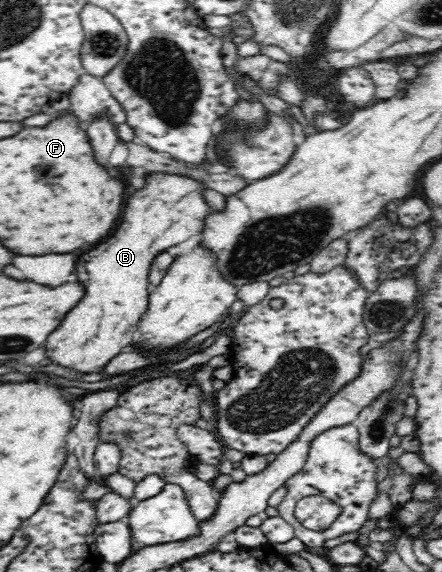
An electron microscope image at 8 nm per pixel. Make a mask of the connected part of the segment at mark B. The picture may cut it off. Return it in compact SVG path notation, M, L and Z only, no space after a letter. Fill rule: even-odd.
M149 171L141 188L127 192L125 210L113 236L79 256L77 282L84 293L45 342L52 362L82 373L100 373L107 361L129 350L131 338L149 307L150 266L171 246L203 234L205 218L213 213L205 199L208 189L205 181L187 173Z

